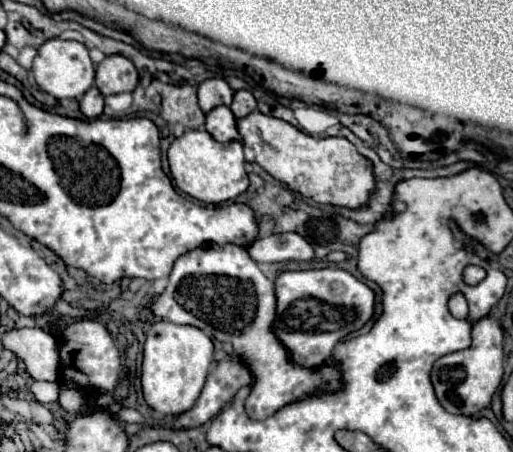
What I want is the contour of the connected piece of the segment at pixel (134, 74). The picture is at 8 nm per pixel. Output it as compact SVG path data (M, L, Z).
M122 55L104 57L96 67L96 87L102 95L114 95L132 91L138 83L138 71L134 63Z

